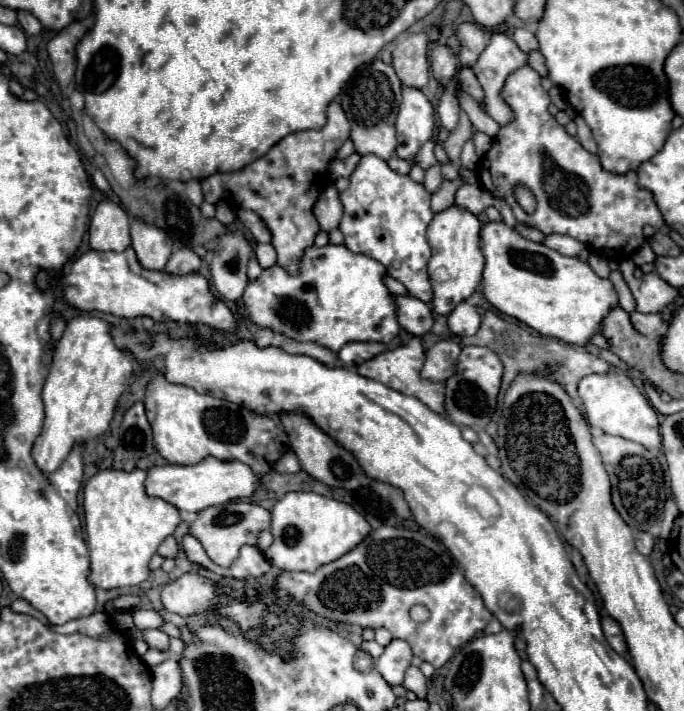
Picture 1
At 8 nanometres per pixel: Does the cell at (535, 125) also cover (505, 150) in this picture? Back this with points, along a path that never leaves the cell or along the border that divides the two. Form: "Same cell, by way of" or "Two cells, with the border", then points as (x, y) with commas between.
Same cell, by way of (518, 150)

